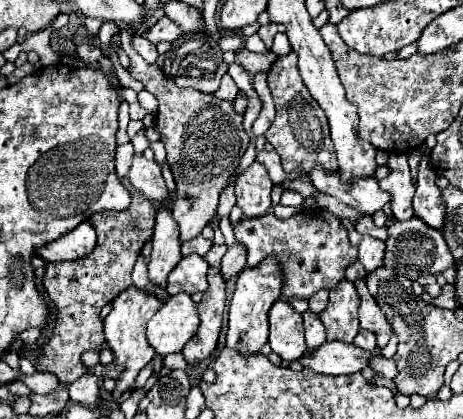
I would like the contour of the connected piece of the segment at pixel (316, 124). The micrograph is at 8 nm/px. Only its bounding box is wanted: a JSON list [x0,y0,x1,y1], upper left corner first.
[265,50,337,172]

